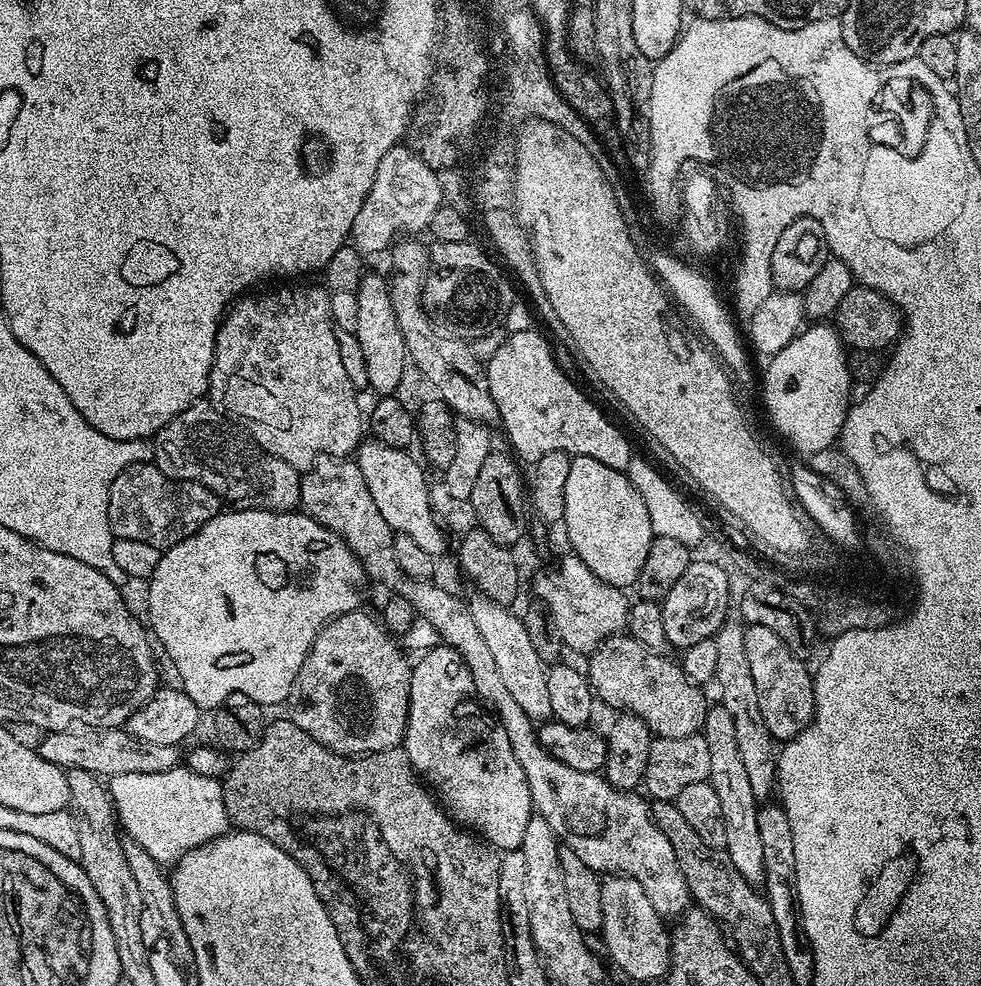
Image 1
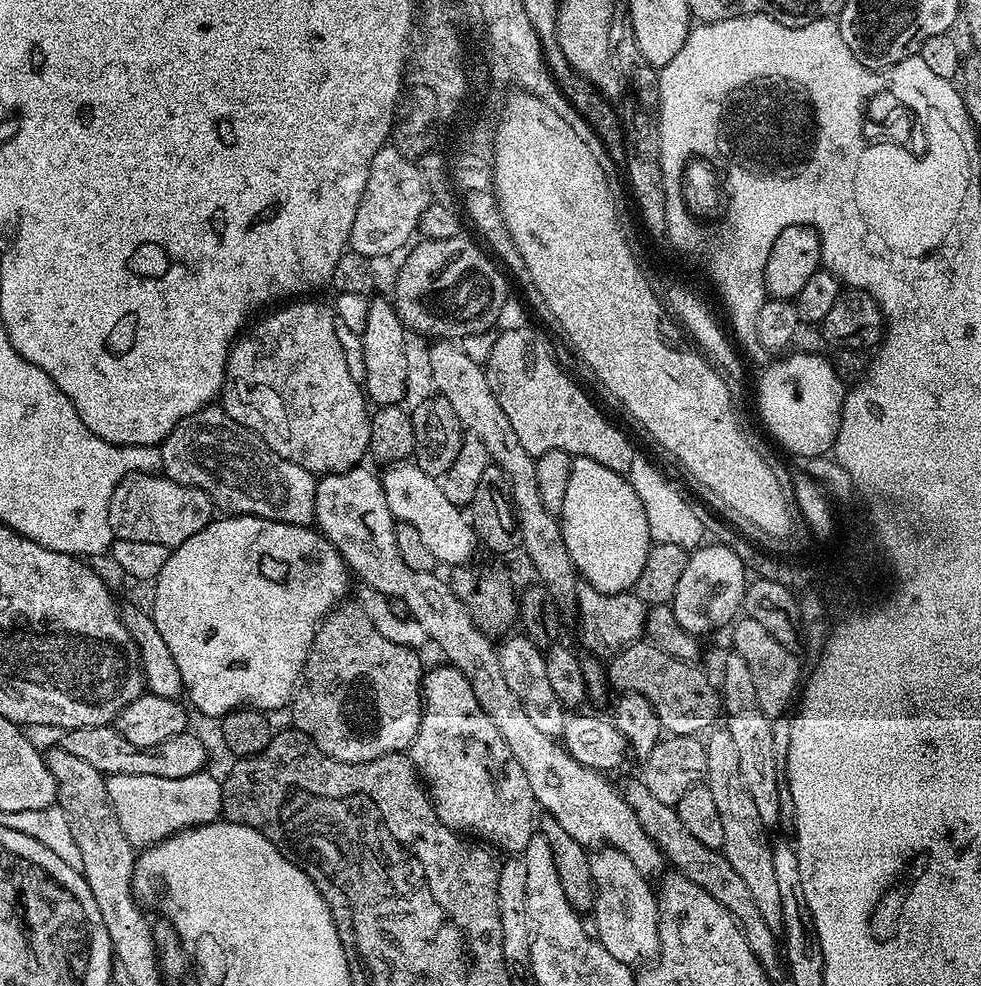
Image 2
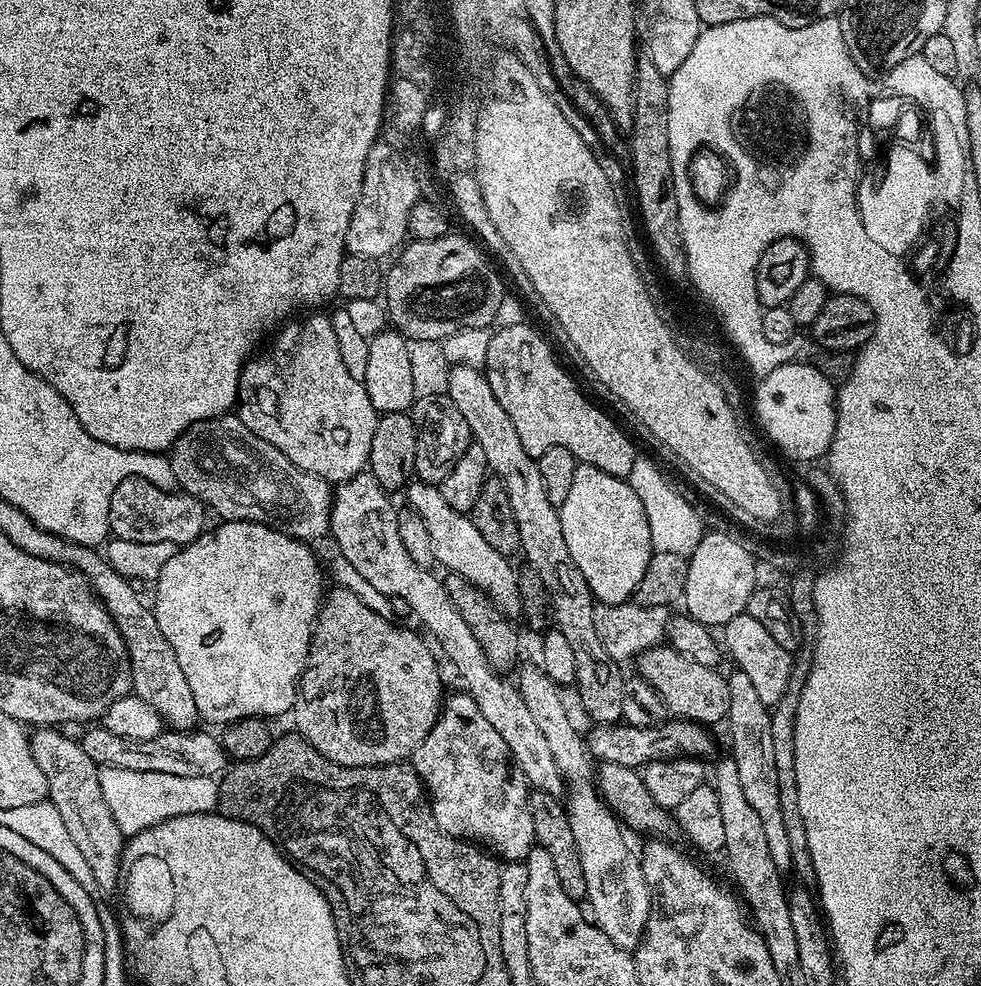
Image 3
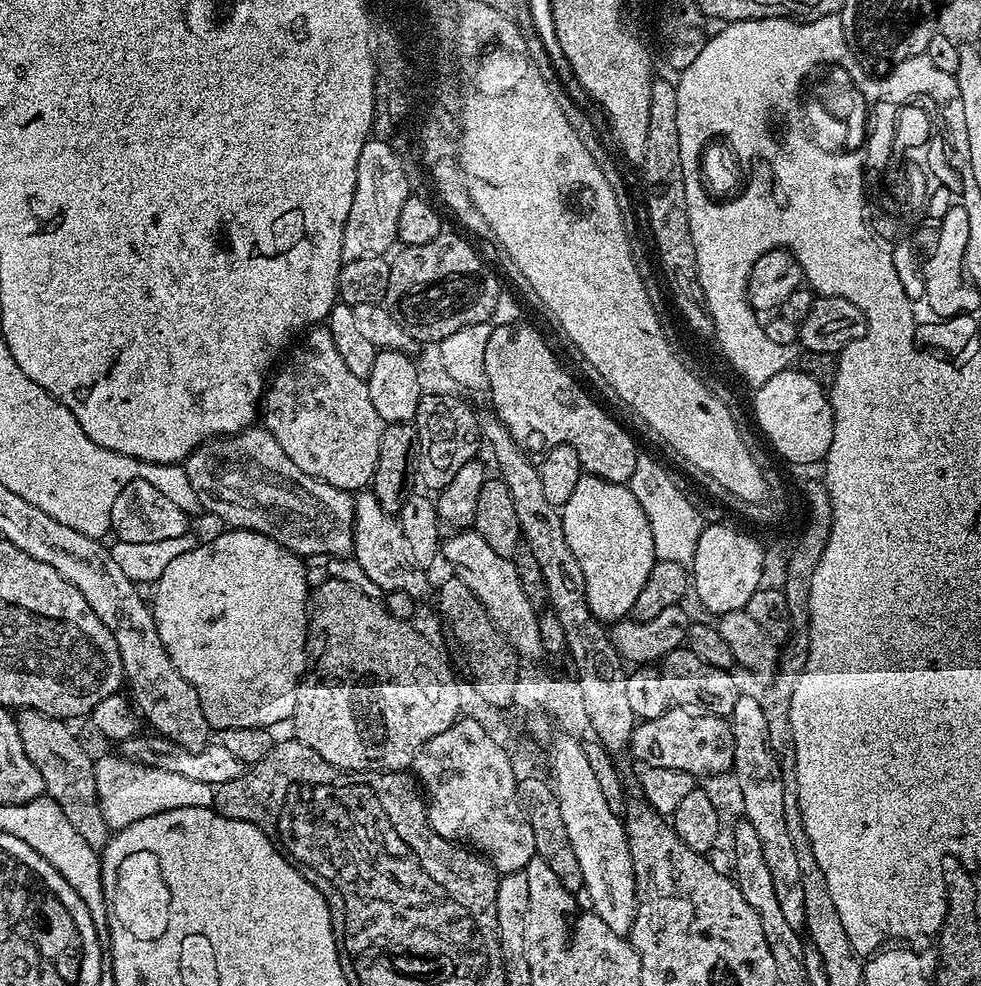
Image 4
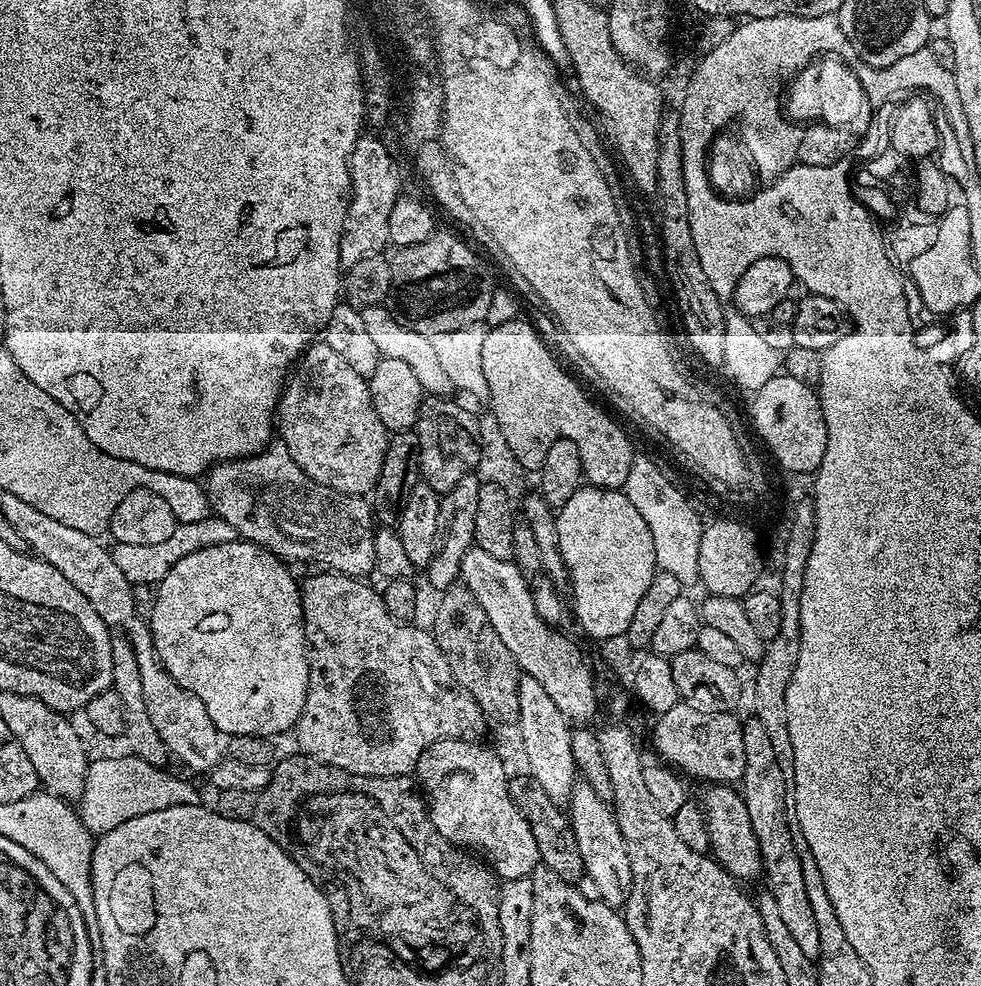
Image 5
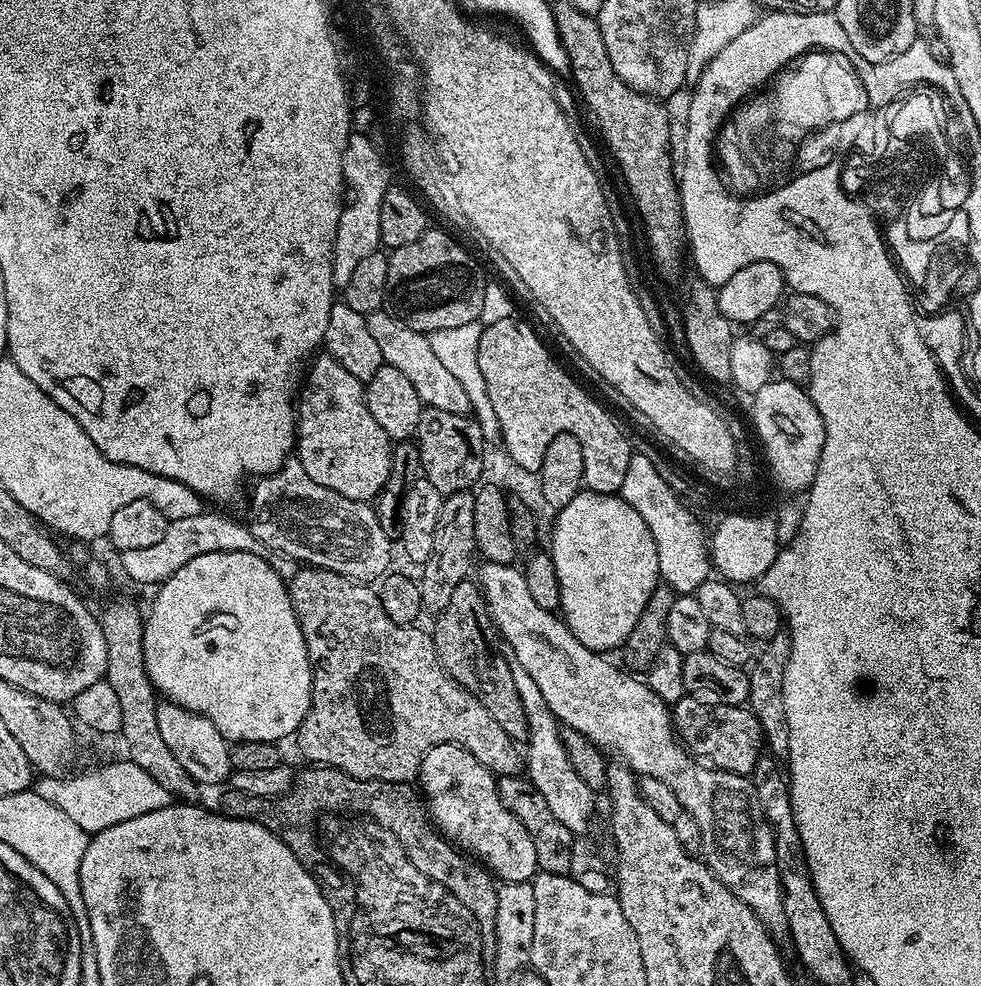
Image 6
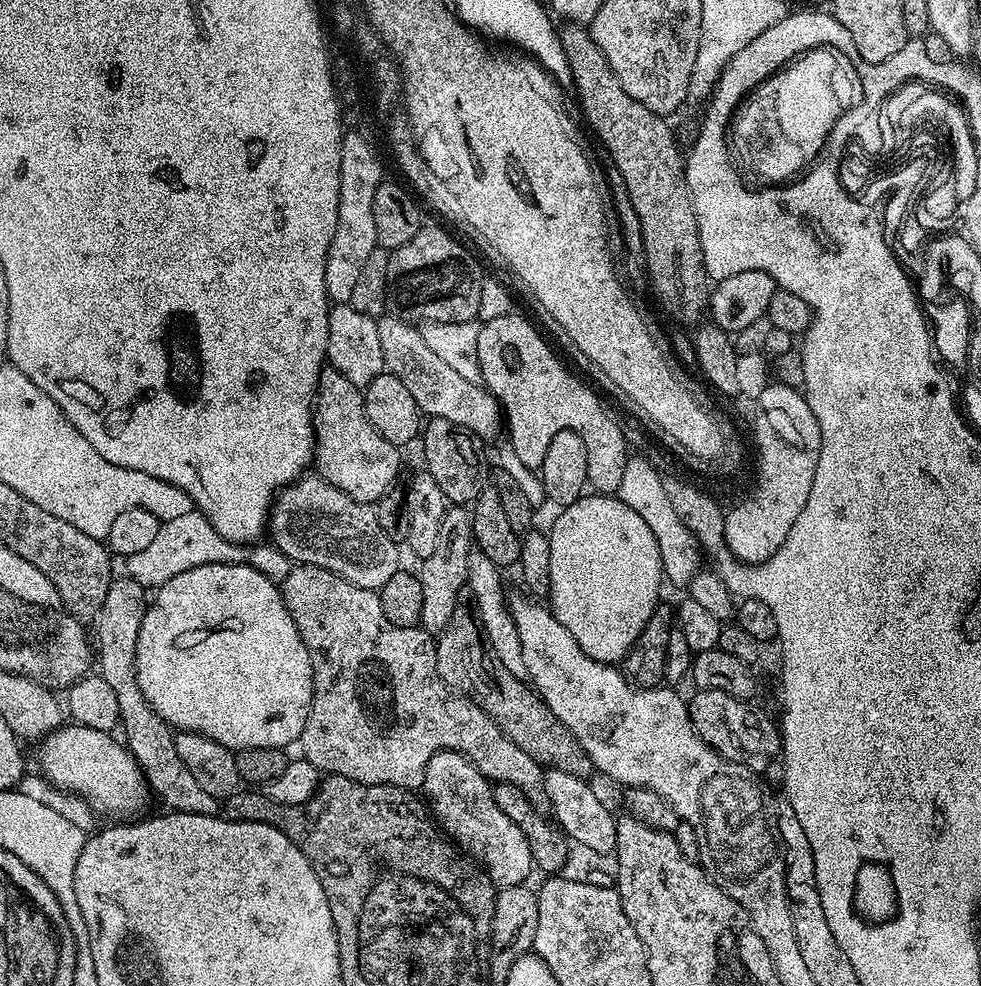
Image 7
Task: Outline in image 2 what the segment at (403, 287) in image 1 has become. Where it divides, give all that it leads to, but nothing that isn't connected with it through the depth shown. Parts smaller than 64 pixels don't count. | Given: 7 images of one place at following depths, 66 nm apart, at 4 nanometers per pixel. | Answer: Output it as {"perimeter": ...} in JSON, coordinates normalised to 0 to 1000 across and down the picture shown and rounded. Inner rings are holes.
{"perimeter":[[[444,347],[436,354],[439,385],[452,409],[463,416],[470,431],[479,436],[495,452],[497,466],[516,481],[520,489],[522,512],[526,518],[526,529],[530,533],[530,556],[538,563],[542,576],[546,579],[545,587],[554,592],[570,613],[572,618],[579,619],[586,614],[589,595],[589,581],[581,562],[577,558],[577,550],[573,546],[571,528],[557,513],[552,513],[552,504],[548,501],[548,477],[546,463],[541,462],[528,445],[524,432],[520,432],[520,424],[508,412],[508,404],[504,404],[504,396],[499,396],[497,378],[487,367],[483,367],[472,352],[465,347]]]}

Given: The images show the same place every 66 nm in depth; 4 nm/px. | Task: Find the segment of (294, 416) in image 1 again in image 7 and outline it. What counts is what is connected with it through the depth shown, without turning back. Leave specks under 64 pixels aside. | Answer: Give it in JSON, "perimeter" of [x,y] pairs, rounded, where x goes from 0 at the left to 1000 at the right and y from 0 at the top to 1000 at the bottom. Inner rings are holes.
{"perimeter":[[[337,371],[326,378],[326,392],[322,396],[320,411],[320,433],[321,482],[370,511],[382,512],[384,507],[401,498],[400,490],[408,479],[409,455],[393,448],[393,444],[381,436],[381,428],[373,424],[369,395]]]}

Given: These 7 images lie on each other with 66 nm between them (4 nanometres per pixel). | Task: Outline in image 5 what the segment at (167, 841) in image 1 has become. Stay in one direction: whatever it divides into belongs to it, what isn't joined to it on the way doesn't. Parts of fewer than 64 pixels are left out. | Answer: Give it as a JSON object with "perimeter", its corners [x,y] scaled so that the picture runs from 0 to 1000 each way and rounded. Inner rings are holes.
{"perimeter":[[[134,765],[110,767],[107,771],[95,770],[90,777],[86,800],[80,812],[80,823],[84,834],[95,846],[111,844],[133,830],[144,826],[157,826],[157,822],[169,822],[169,817],[190,817],[203,815],[206,808],[192,791],[174,787],[167,779],[153,777],[145,769]]]}

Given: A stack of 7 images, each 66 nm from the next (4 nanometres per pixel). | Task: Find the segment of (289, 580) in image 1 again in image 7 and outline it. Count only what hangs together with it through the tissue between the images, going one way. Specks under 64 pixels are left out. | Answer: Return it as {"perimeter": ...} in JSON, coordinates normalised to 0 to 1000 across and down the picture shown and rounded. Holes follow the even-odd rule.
{"perimeter":[[[215,572],[198,574],[198,578],[180,582],[178,586],[173,586],[173,590],[158,597],[156,604],[159,605],[154,605],[145,627],[145,639],[141,639],[139,660],[141,696],[145,696],[145,704],[149,704],[149,712],[153,712],[155,719],[176,739],[201,742],[238,761],[259,757],[293,760],[294,755],[301,756],[312,736],[318,715],[318,664],[312,659],[304,643],[304,635],[300,635],[300,627],[296,627],[296,619],[292,619],[290,601],[281,591],[250,572]]]}

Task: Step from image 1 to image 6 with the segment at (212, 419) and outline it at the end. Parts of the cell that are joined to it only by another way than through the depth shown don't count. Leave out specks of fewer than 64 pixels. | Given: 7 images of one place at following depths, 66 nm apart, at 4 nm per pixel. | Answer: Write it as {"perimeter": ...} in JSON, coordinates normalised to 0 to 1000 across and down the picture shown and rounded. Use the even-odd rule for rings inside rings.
{"perimeter":[[[301,465],[291,467],[282,479],[264,484],[258,491],[261,492],[257,495],[251,530],[259,546],[271,553],[274,560],[296,562],[296,566],[306,569],[307,573],[331,576],[368,590],[386,589],[397,579],[401,549],[393,538],[389,538],[378,510],[353,505],[340,497],[332,497],[332,493],[324,493],[324,489],[320,489],[320,485],[308,477],[306,468]]]}

